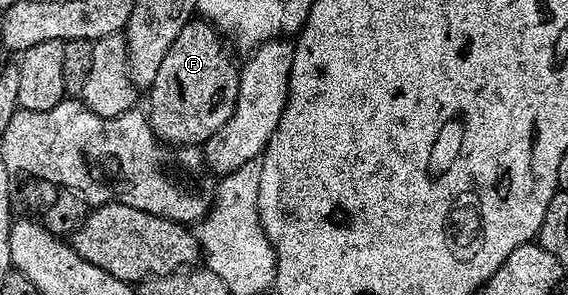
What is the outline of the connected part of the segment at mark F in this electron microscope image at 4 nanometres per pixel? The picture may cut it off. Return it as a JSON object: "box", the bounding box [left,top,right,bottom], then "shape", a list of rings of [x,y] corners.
{"box":[146,17,241,147],"shape":[[[196,17],[170,45],[146,95],[148,122],[163,142],[177,147],[202,145],[230,121],[238,101],[241,68],[232,64],[232,55],[224,48],[223,41],[213,24]]]}

